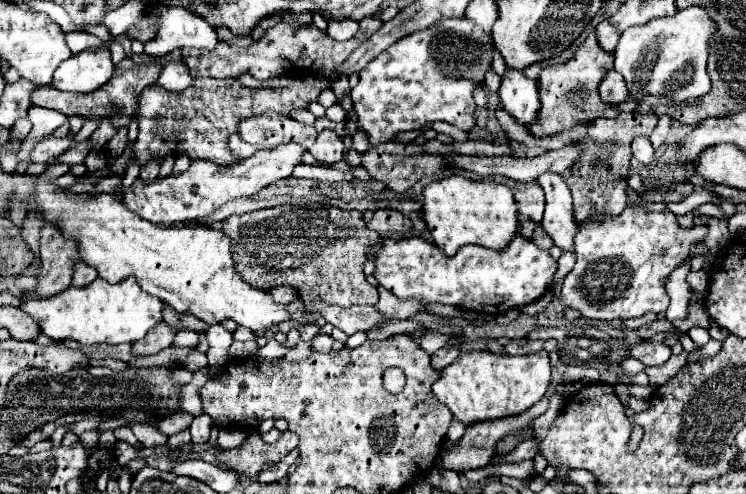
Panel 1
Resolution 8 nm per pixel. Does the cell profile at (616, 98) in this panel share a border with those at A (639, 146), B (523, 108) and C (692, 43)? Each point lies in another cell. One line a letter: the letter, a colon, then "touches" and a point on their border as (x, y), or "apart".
A: apart
B: apart
C: touches (623, 80)

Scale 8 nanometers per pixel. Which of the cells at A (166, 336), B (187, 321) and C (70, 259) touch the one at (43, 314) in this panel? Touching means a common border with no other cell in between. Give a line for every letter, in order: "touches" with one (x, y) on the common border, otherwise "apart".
A: touches (147, 332)
B: touches (162, 313)
C: touches (54, 294)

